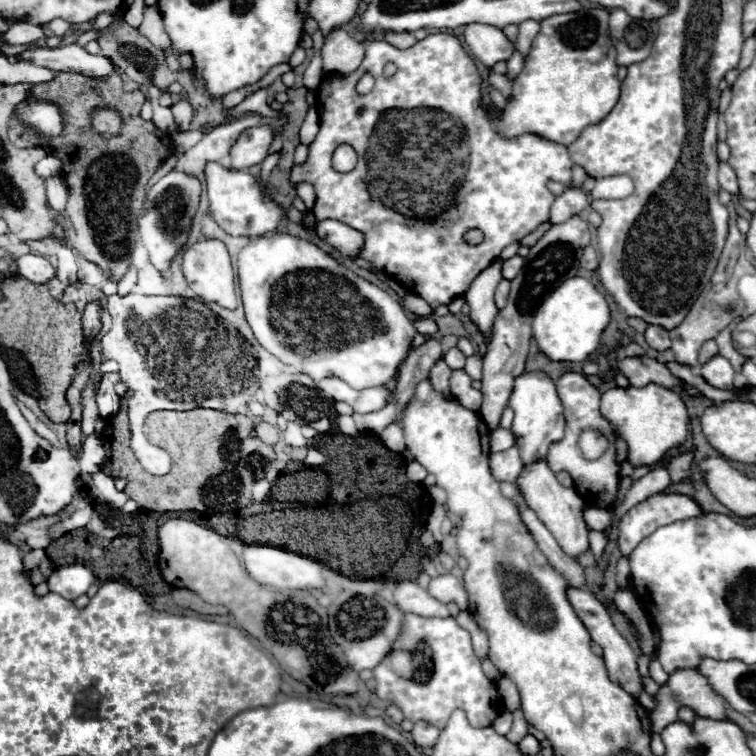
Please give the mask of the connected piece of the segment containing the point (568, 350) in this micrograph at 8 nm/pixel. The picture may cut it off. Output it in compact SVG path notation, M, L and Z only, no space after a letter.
M584 277L566 279L556 291L552 291L540 305L532 333L540 351L552 361L584 361L598 347L600 335L610 321L610 309L604 295Z

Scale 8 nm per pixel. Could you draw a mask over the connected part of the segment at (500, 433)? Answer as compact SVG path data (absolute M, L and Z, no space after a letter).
M496 429L490 433L490 451L504 451L510 445L514 445L514 435L510 429Z

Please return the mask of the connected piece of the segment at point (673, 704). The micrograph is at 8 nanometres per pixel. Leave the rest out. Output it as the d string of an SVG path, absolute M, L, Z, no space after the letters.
M692 669L692 671L676 671L676 673L670 675L670 681L664 687L660 687L660 691L658 691L656 709L650 715L652 731L660 733L668 723L676 721L678 719L678 707L682 707L682 705L692 707L696 711L696 715L704 715L704 717L712 717L712 719L726 719L726 707L728 705L724 703L724 699L720 699L720 695L716 695L710 689L708 681L696 669Z

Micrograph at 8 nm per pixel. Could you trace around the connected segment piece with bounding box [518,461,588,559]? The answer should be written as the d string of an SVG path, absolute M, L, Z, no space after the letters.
M546 461L532 463L532 467L524 467L518 479L518 489L522 491L528 505L536 511L538 519L548 527L548 531L554 535L554 539L568 557L576 559L584 551L588 551L588 527L582 519L584 501L574 489L566 489L556 481L556 475L550 471Z

